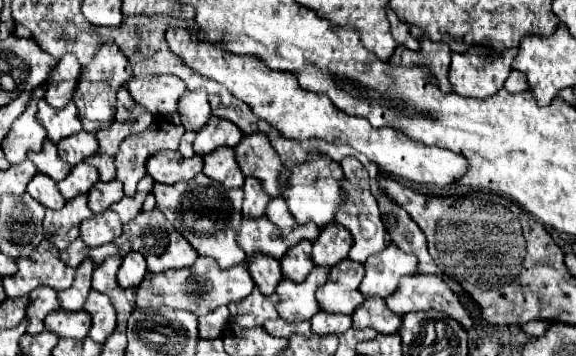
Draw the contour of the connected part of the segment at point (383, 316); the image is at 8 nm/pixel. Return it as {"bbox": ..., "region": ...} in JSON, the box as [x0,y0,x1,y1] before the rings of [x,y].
{"bbox":[351,297,401,335],"region":[[[381,297],[365,299],[363,305],[359,305],[359,309],[355,309],[351,319],[353,319],[353,329],[371,327],[383,335],[397,333],[401,327],[401,315],[391,313]]]}

